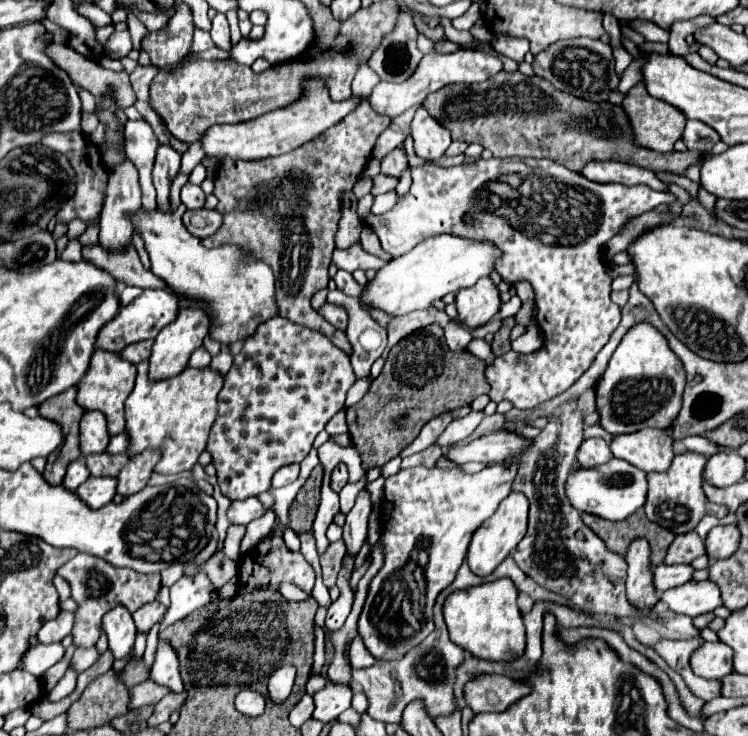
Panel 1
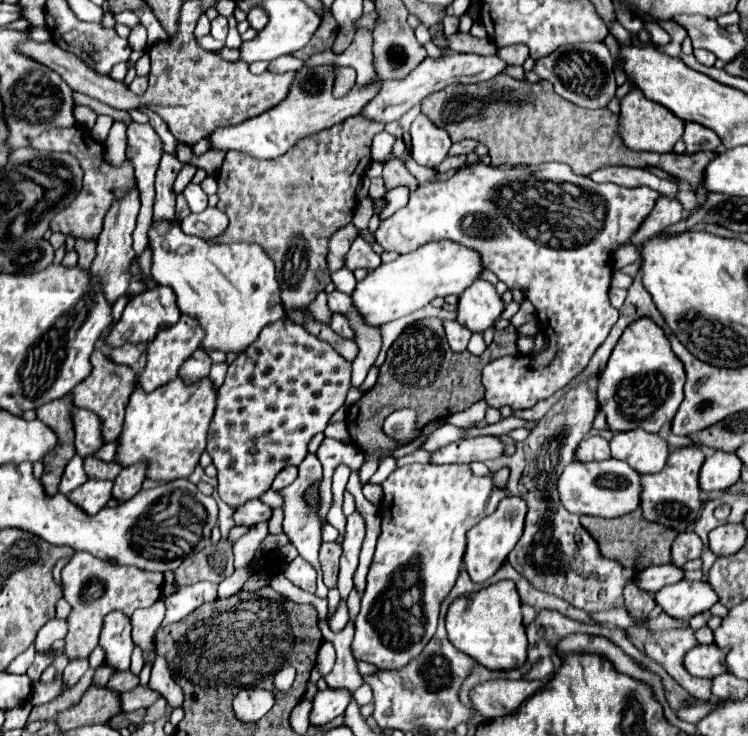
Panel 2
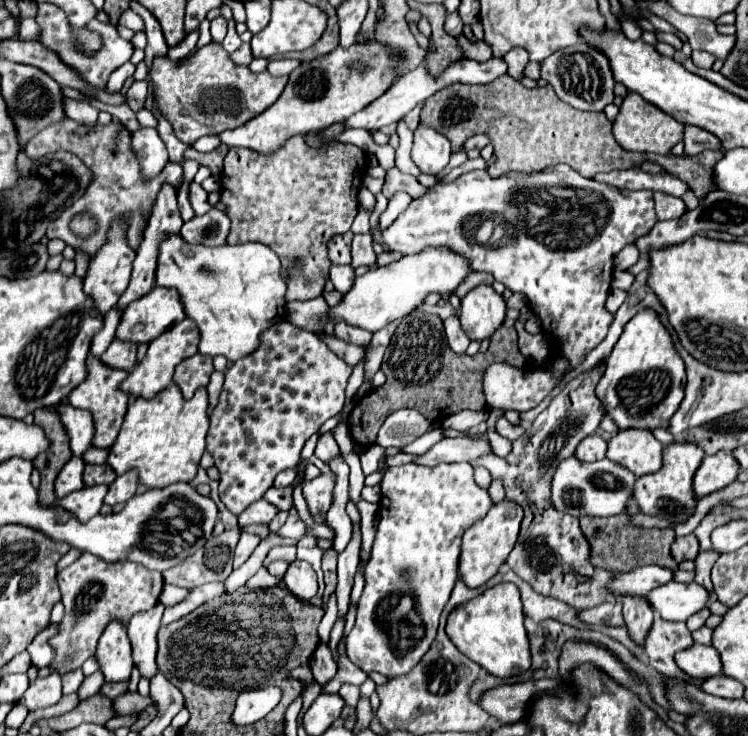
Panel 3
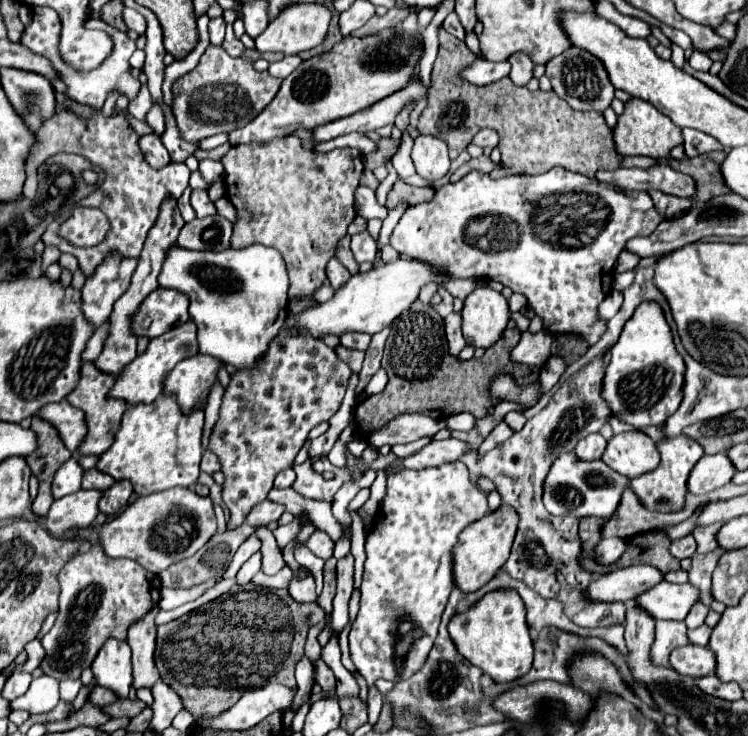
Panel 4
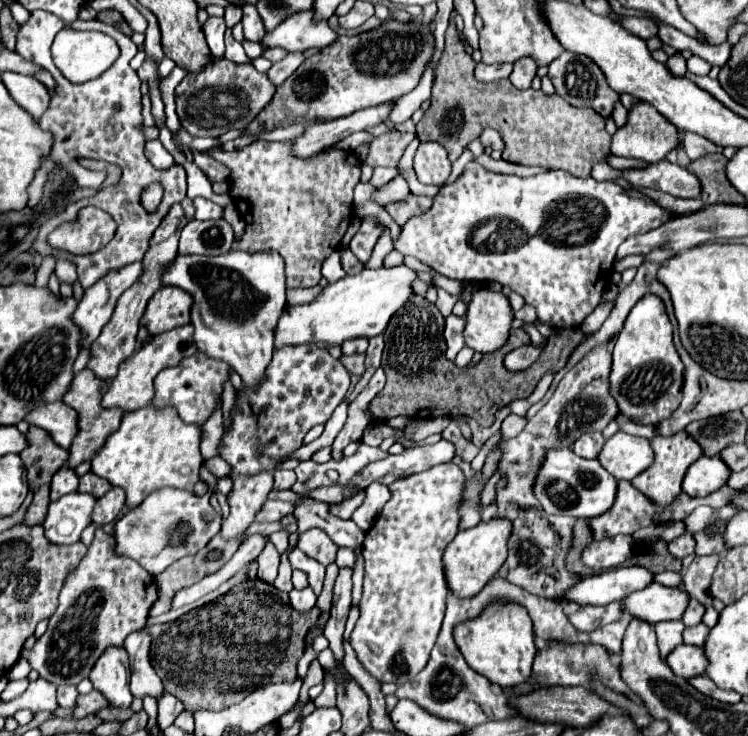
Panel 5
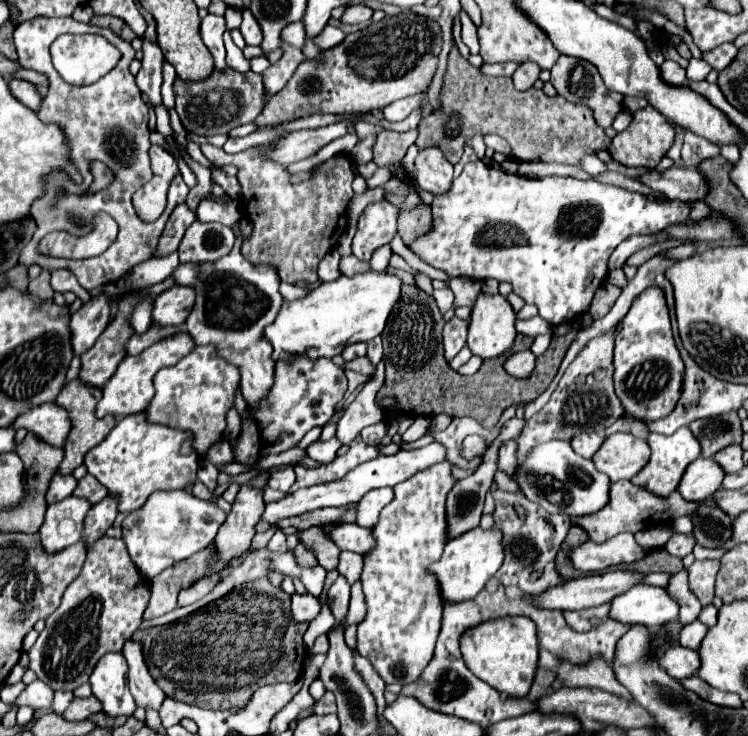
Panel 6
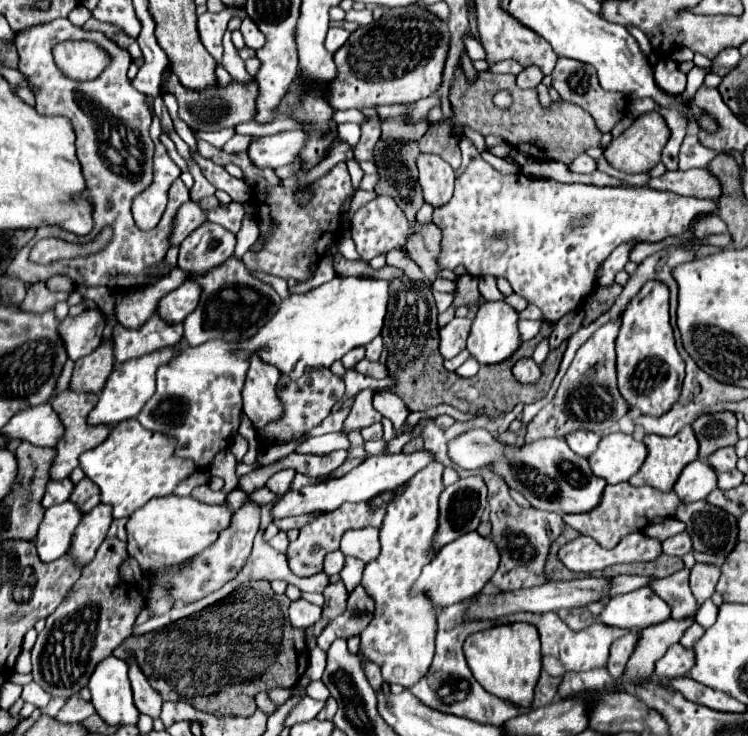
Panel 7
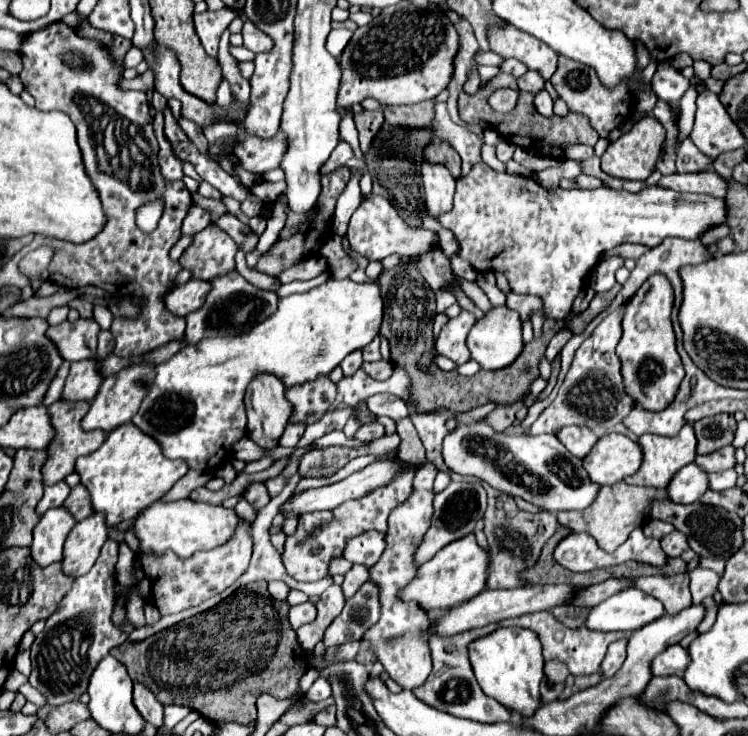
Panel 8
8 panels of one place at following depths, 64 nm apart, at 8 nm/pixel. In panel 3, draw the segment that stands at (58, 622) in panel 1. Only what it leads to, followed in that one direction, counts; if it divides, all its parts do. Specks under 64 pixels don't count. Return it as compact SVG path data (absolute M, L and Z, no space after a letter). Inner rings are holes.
M49 624L46 630L42 630L34 640L32 644L26 648L30 658L32 658L32 666L38 666L38 668L44 668L52 662L54 658L54 650L50 648L48 640L52 636L58 633L58 624Z

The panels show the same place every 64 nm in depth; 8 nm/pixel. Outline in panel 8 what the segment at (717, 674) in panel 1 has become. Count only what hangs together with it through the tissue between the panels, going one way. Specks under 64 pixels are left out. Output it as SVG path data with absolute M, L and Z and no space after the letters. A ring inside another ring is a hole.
M674 644L652 660L650 670L654 676L672 676L672 674L680 676L688 664L690 664L688 652L680 644Z

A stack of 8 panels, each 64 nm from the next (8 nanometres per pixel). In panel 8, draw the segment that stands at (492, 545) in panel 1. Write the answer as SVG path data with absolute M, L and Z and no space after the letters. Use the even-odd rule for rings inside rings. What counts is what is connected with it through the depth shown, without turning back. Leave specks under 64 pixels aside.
M468 534L460 540L454 540L452 544L444 546L432 560L422 564L412 578L410 584L406 584L404 590L400 590L400 598L404 602L416 602L426 612L428 610L446 610L456 604L472 600L476 594L480 594L486 586L488 576L488 558L490 554L484 552L478 544L474 534Z

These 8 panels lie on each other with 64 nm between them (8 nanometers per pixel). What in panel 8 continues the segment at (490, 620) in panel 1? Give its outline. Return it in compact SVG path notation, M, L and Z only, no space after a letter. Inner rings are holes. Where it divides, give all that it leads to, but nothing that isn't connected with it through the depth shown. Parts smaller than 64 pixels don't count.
M500 628L470 646L470 662L484 694L492 696L512 712L528 718L540 706L540 682L544 678L544 658L538 636L528 628Z

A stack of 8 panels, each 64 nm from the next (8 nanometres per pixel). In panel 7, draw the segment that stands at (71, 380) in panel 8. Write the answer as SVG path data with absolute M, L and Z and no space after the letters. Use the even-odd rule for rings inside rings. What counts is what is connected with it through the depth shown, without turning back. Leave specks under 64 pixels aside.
M110 342L100 344L92 354L74 362L74 372L70 380L70 390L80 392L100 392L106 378L114 368L114 350Z

